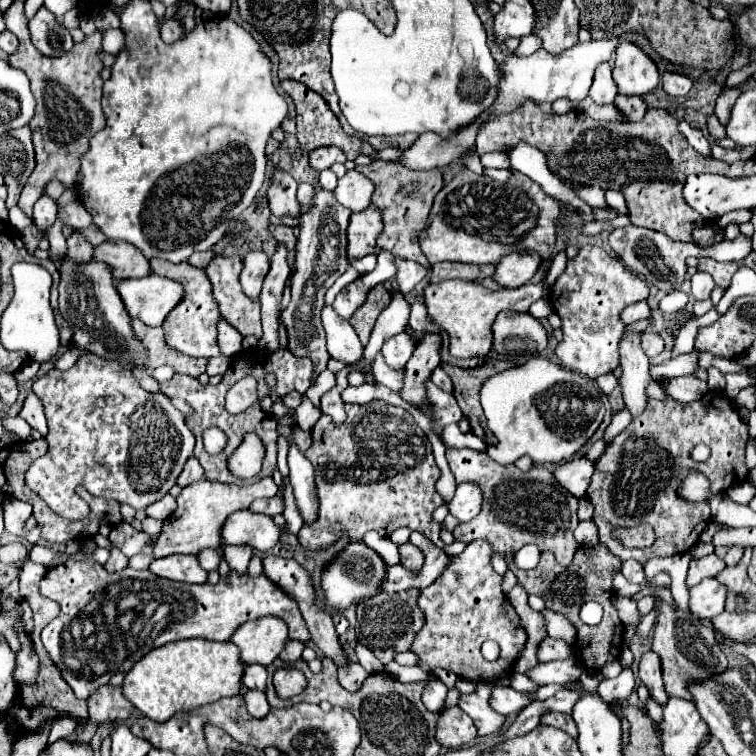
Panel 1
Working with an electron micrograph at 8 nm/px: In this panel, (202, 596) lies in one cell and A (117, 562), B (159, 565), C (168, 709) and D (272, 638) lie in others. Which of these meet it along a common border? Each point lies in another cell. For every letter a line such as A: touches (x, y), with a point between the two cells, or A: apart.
A: touches (114, 571)
B: touches (175, 580)
C: touches (174, 641)
D: touches (259, 618)

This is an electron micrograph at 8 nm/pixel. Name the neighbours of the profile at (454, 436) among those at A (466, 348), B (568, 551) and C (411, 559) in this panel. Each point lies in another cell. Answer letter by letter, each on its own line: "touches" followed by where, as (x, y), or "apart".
A: apart
B: touches (467, 447)
C: apart

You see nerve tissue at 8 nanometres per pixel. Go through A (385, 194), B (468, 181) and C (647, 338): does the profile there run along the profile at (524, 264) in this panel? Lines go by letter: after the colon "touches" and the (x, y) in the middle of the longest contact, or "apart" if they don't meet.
A: apart
B: touches (522, 252)
C: apart

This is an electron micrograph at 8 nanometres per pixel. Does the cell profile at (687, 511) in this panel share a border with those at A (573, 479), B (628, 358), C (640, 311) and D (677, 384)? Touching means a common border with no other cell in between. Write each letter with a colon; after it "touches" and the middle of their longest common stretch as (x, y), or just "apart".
A: touches (591, 480)
B: touches (643, 410)
C: apart
D: touches (687, 402)

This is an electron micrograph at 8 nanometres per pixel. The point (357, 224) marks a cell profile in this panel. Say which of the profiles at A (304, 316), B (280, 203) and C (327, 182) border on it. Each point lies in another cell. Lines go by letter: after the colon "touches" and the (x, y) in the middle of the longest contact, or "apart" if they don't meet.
A: touches (347, 239)
B: apart
C: apart

